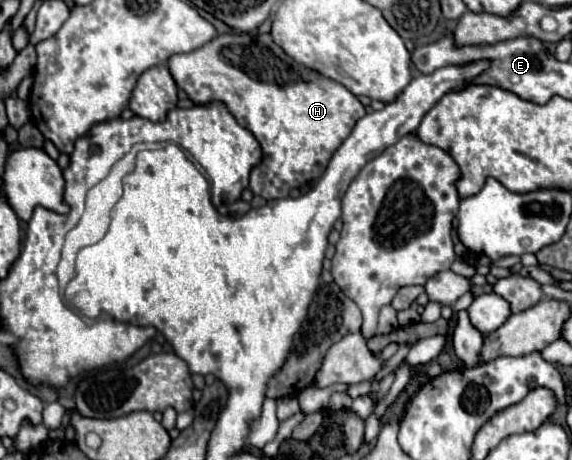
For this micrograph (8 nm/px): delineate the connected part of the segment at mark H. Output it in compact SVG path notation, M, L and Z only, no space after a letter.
M252 33L218 35L208 45L202 45L192 53L172 55L168 59L168 69L178 87L182 87L194 103L202 105L212 99L224 101L232 111L232 115L236 117L236 121L240 121L240 125L244 125L244 129L248 129L256 137L256 141L262 147L262 163L252 169L250 189L254 195L260 195L264 199L288 197L294 185L302 185L304 179L302 171L305 168L310 171L315 171L316 167L326 169L332 153L352 133L356 121L366 115L364 105L358 101L356 95L352 95L344 85L326 79L320 73L292 61L272 41L270 35L252 35Z

